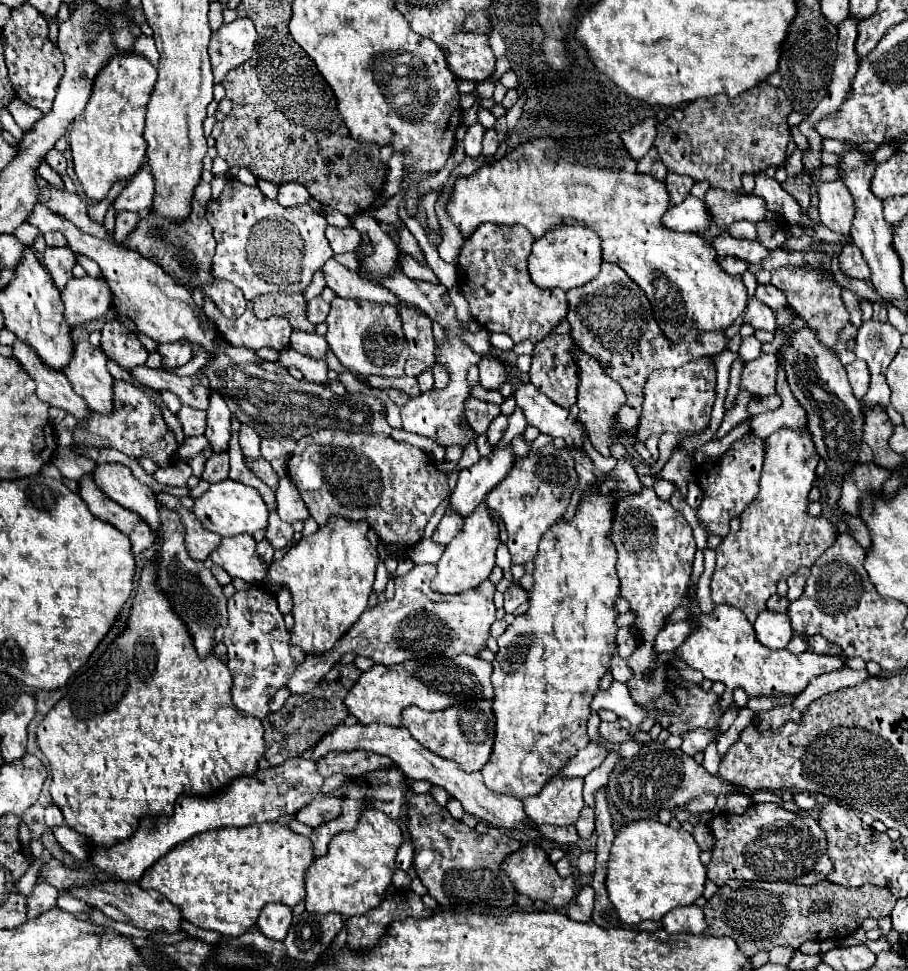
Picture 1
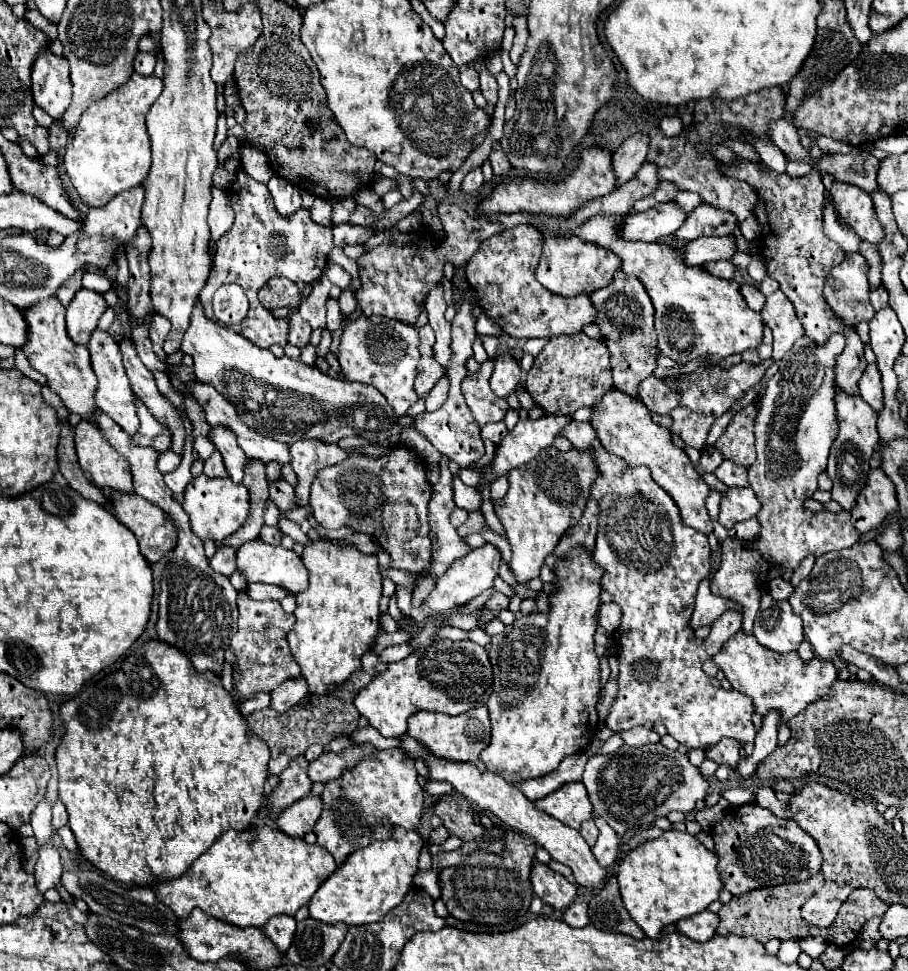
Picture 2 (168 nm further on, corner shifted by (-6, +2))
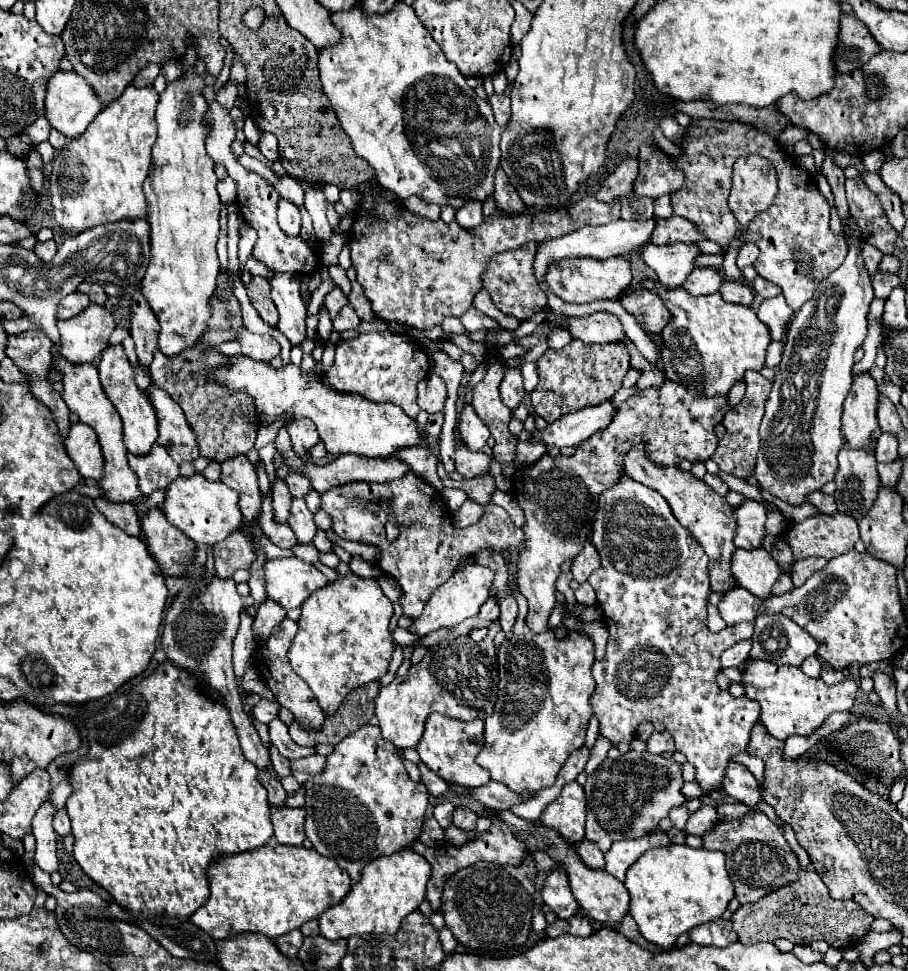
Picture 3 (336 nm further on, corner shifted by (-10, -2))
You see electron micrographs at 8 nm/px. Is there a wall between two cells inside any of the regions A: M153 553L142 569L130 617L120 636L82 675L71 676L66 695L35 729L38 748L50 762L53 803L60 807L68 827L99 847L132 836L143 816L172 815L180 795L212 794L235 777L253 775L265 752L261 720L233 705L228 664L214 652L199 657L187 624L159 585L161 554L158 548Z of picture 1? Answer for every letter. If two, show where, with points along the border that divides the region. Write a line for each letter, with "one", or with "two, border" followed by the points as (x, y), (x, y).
A: one

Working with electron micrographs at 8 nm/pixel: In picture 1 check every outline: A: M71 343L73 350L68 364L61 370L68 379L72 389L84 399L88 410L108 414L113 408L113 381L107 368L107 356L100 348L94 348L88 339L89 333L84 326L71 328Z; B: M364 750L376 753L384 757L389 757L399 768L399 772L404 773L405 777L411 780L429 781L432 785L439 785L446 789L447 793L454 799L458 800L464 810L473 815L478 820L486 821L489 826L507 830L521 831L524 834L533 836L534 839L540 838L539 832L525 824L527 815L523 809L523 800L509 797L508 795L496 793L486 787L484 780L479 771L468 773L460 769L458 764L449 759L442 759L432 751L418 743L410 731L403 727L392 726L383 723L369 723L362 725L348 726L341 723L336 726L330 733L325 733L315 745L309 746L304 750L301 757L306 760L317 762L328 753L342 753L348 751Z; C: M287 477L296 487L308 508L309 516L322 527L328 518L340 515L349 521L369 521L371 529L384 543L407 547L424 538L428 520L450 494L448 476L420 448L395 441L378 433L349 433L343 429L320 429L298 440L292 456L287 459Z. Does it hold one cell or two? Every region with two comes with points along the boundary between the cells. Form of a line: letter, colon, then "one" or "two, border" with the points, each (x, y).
A: one
B: one
C: one

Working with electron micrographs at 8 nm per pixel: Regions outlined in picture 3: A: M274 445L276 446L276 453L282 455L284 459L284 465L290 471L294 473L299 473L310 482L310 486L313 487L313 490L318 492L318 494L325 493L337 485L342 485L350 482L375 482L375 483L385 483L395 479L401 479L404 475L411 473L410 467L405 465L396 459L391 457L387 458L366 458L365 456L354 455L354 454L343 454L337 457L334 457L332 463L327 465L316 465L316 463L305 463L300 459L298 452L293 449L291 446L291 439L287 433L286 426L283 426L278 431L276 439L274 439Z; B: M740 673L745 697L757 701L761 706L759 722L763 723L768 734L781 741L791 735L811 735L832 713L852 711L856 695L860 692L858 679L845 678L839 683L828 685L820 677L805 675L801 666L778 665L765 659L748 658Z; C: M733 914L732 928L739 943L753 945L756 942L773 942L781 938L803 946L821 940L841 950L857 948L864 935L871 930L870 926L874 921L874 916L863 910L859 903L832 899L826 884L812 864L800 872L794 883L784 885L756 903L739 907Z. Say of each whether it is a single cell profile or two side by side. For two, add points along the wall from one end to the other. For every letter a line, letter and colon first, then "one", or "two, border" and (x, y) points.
A: one
B: one
C: one

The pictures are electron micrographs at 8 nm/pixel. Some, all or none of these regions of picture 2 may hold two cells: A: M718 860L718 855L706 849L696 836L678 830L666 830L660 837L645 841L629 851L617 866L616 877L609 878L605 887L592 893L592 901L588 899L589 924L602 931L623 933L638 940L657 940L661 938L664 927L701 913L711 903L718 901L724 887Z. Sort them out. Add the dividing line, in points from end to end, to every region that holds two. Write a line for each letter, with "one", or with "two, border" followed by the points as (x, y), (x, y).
A: two, border (616, 877), (624, 910), (644, 933), (645, 937)

